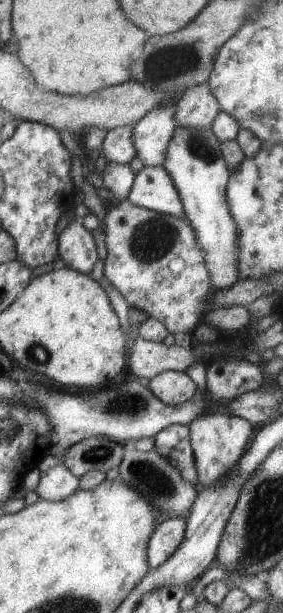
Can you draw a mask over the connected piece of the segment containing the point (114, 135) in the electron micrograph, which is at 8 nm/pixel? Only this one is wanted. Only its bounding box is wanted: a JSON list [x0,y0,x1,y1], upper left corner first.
[99,125,135,163]

